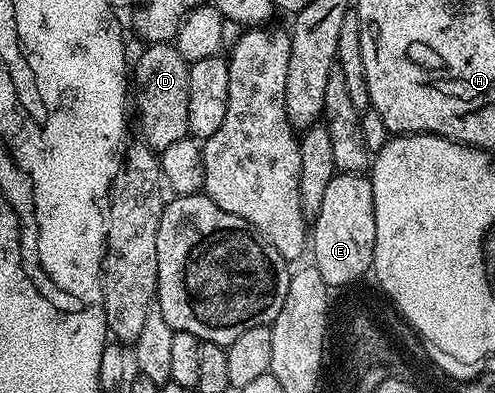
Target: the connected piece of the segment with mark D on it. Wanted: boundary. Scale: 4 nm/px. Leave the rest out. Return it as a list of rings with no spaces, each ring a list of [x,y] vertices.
[[[173,43],[150,44],[138,56],[138,65],[132,68],[132,84],[138,87],[138,116],[142,119],[141,139],[155,150],[172,146],[172,142],[187,139],[188,78],[190,65]]]

